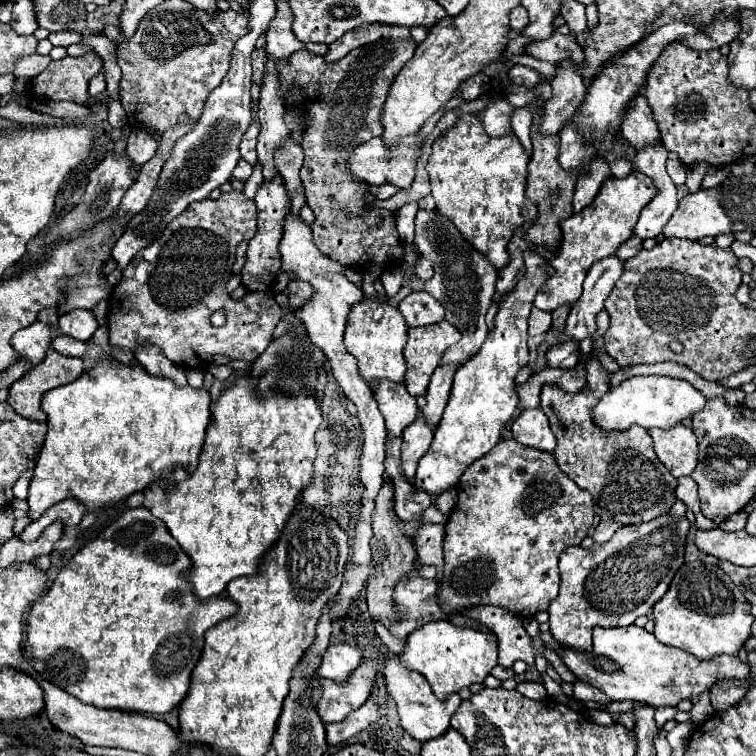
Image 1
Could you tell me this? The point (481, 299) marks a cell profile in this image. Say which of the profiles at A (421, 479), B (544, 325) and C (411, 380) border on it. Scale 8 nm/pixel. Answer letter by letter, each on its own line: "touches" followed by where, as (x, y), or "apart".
A: touches (478, 350)
B: apart
C: touches (455, 342)

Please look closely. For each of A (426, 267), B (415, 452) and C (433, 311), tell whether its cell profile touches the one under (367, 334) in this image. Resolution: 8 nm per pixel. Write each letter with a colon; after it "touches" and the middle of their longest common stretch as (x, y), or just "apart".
A: apart
B: apart
C: touches (402, 316)

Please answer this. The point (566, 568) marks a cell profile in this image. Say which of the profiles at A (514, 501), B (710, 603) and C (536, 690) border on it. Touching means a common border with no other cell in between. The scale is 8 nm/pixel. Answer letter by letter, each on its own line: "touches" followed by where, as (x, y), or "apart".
A: touches (559, 573)
B: touches (668, 585)
C: apart

